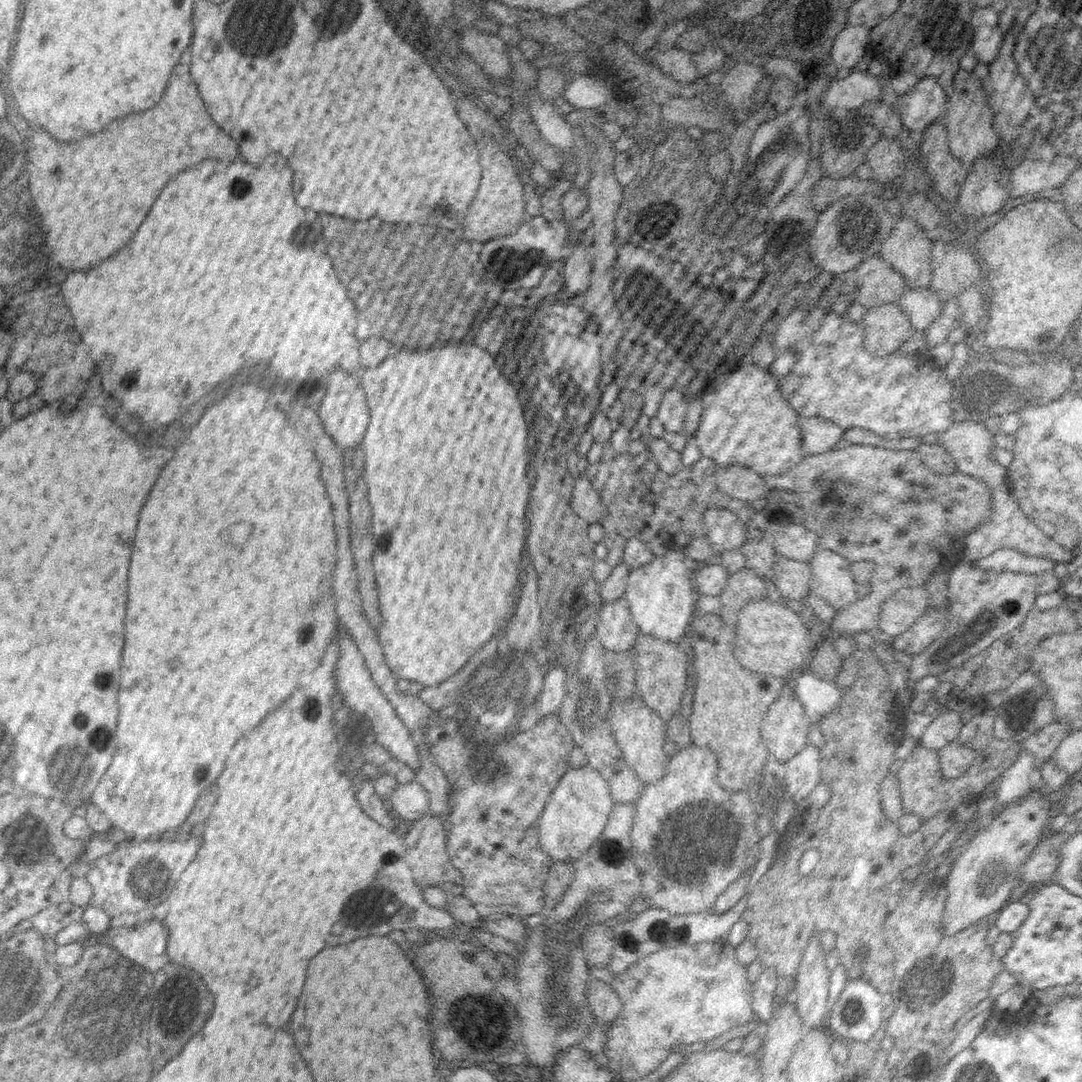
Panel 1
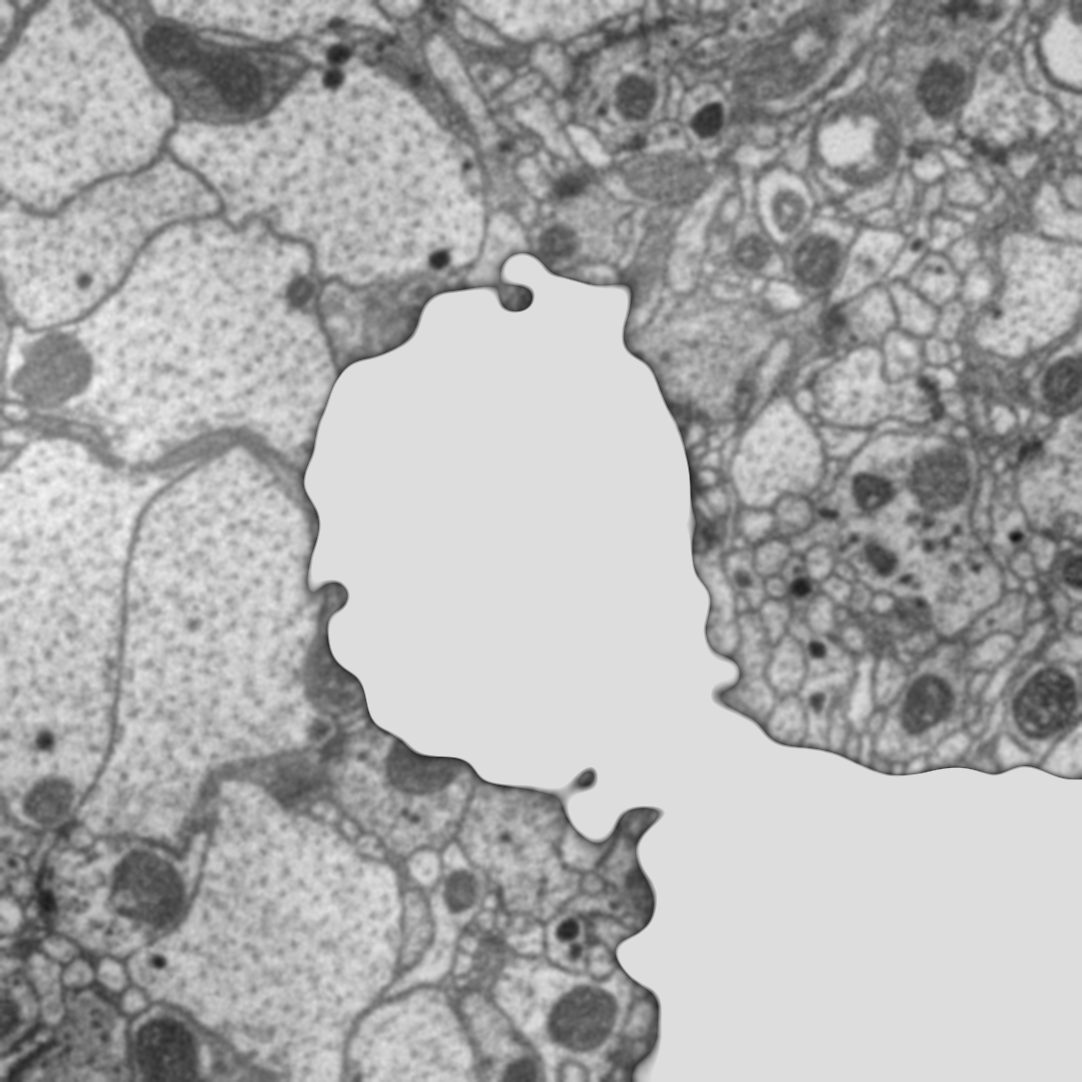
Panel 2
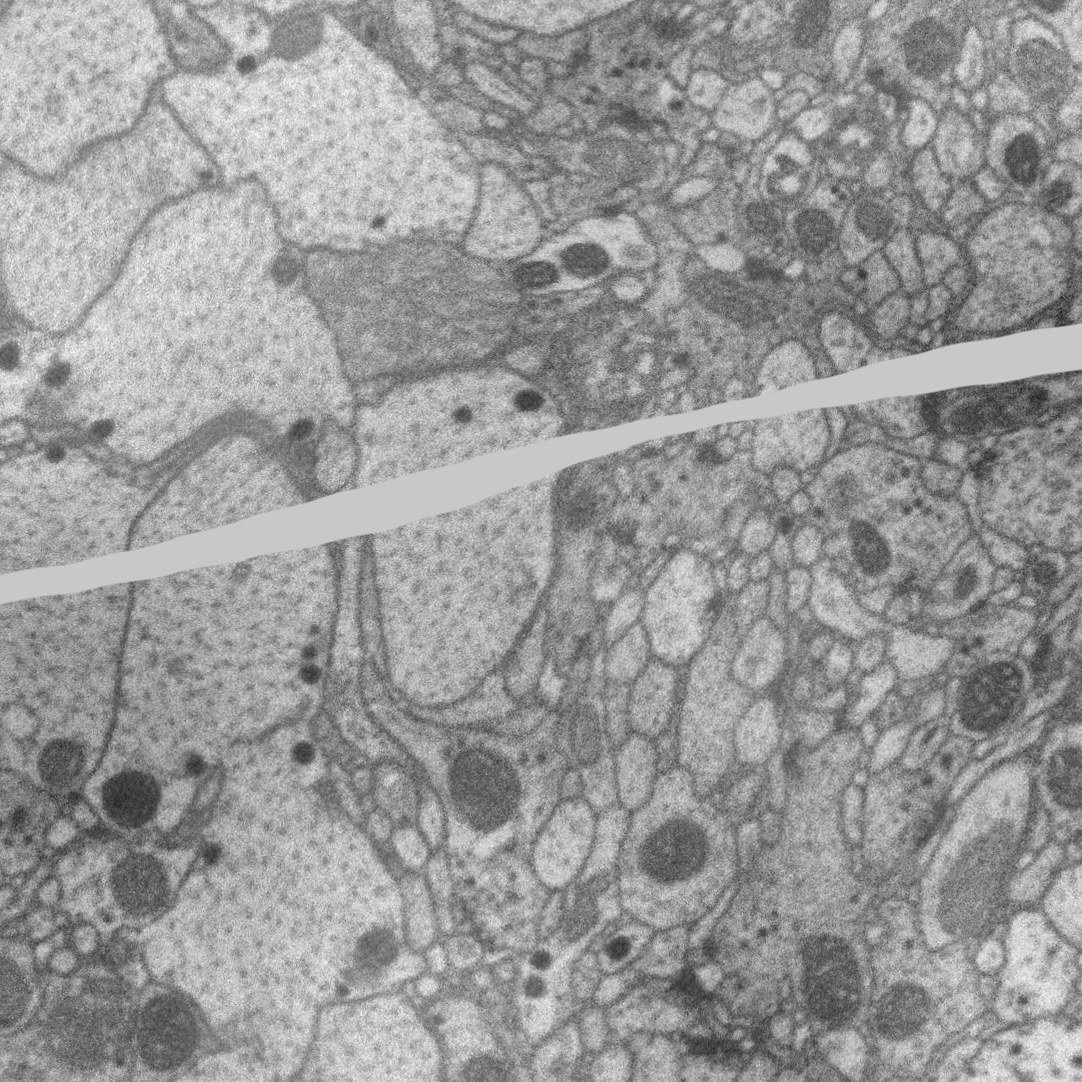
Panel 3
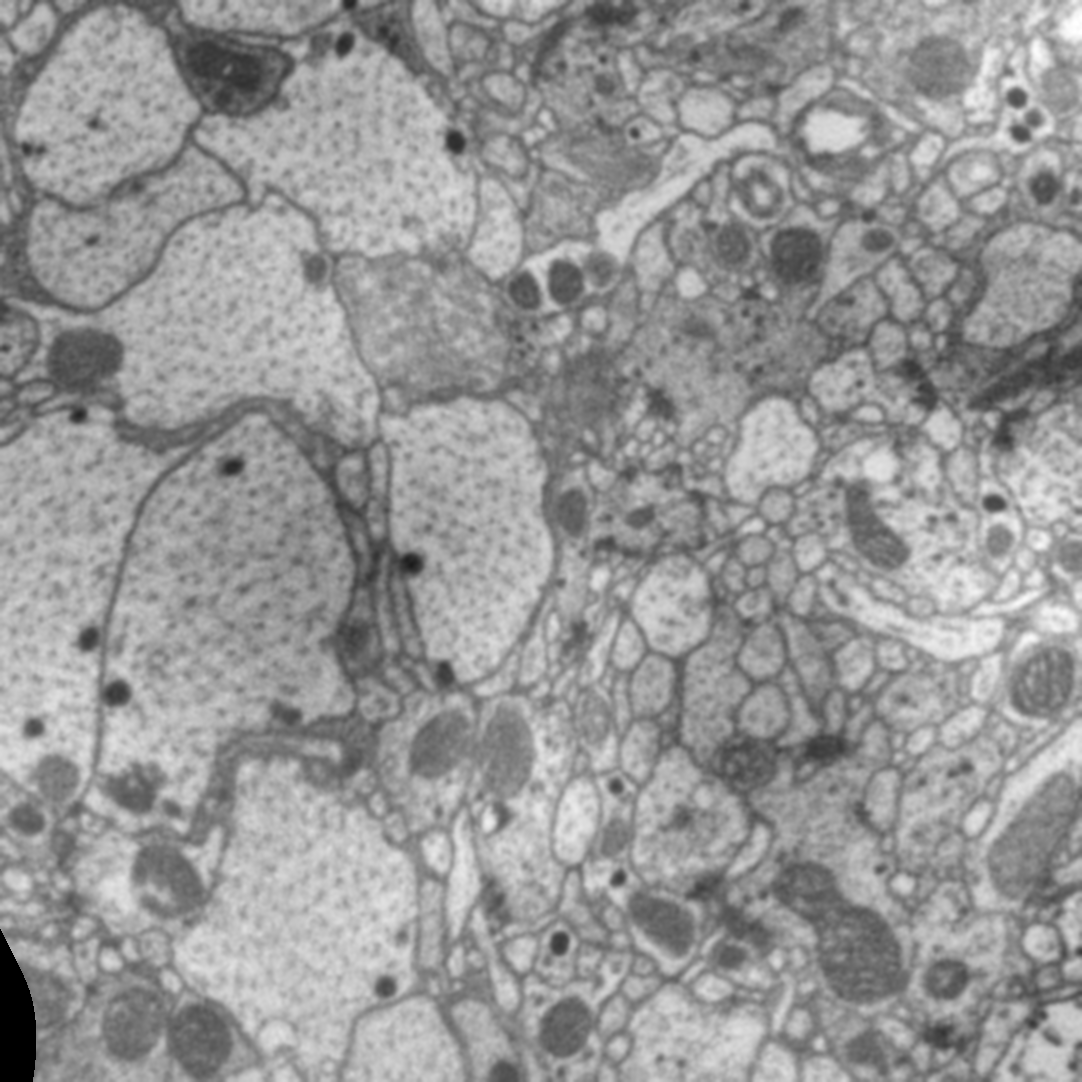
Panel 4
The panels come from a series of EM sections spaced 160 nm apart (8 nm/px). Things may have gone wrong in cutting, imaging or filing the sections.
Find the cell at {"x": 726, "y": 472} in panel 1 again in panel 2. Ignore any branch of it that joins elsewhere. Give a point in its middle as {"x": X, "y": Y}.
{"x": 794, "y": 514}

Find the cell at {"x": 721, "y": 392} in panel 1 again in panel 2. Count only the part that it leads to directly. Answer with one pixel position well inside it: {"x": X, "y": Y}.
{"x": 780, "y": 454}

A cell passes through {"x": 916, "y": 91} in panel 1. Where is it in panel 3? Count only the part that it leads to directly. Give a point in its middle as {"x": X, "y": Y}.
{"x": 920, "y": 129}

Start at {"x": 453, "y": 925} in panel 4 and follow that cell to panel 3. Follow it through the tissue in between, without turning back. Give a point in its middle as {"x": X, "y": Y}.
{"x": 432, "y": 821}

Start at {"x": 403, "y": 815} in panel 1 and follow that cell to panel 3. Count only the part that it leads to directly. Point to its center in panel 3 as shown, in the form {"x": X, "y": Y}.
{"x": 409, "y": 845}

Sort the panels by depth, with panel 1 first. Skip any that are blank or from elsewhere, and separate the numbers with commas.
1, 3, 4, 2

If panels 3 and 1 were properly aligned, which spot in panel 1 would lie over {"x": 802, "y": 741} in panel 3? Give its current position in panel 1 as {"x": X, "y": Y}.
{"x": 835, "y": 729}

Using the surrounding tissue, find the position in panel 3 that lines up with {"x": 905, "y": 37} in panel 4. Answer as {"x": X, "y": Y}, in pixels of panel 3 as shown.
{"x": 902, "y": 32}

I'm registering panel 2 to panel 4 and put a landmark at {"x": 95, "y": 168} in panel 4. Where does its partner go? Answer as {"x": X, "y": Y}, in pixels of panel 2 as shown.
{"x": 59, "y": 154}

